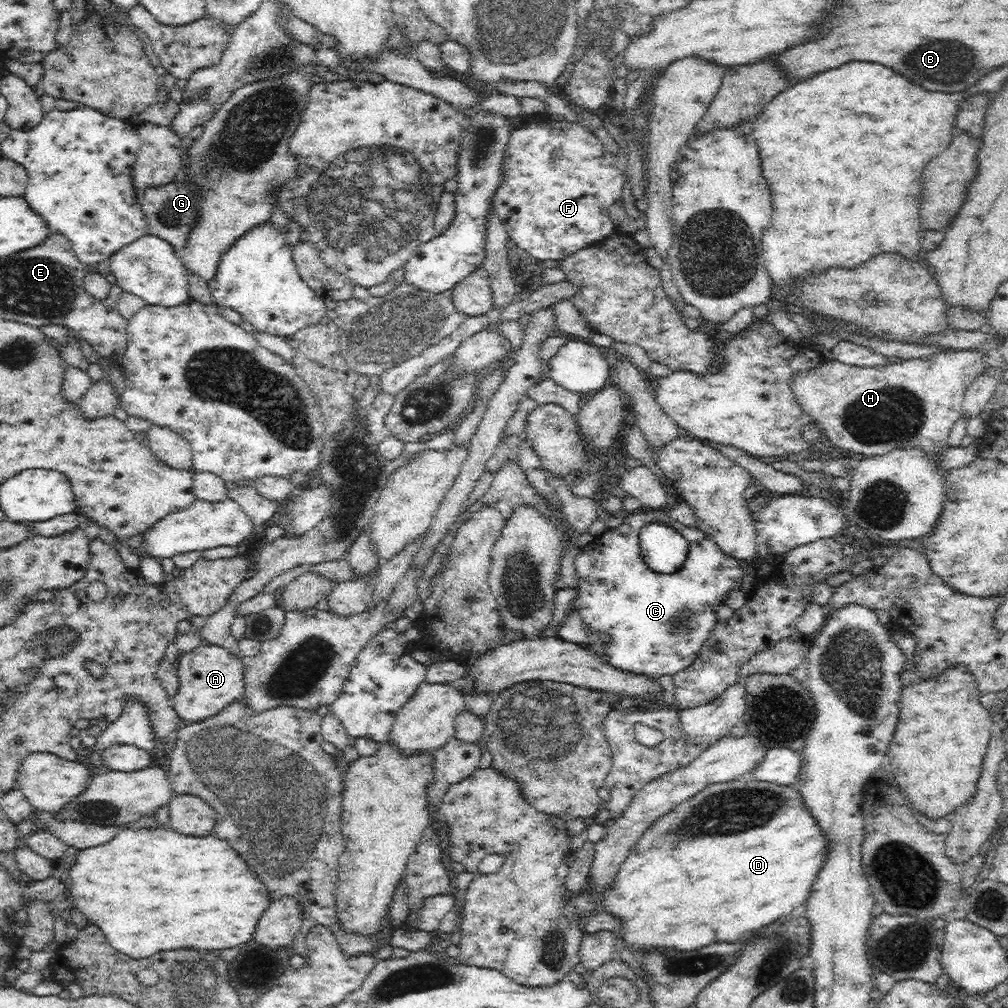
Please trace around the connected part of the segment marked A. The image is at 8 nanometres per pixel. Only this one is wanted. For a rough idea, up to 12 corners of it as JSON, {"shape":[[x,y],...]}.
{"shape":[[218,645],[179,654],[172,710],[198,723],[244,692],[242,662]]}

